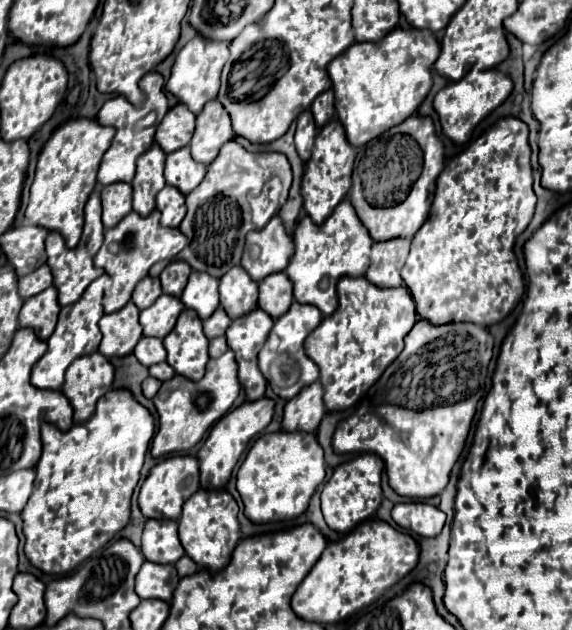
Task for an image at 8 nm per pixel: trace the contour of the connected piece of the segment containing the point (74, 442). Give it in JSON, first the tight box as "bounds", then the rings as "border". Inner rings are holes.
{"bounds":[21,389,155,575],"border":[[[111,389],[105,393],[105,397],[97,401],[95,415],[87,423],[73,425],[69,431],[59,431],[51,423],[41,427],[43,455],[35,467],[37,485],[25,509],[21,511],[23,533],[27,537],[25,555],[33,567],[51,575],[69,573],[91,553],[109,543],[115,533],[119,533],[129,523],[131,495],[139,481],[139,471],[143,467],[153,433],[155,421],[151,413],[141,403],[137,403],[127,389]]]}

